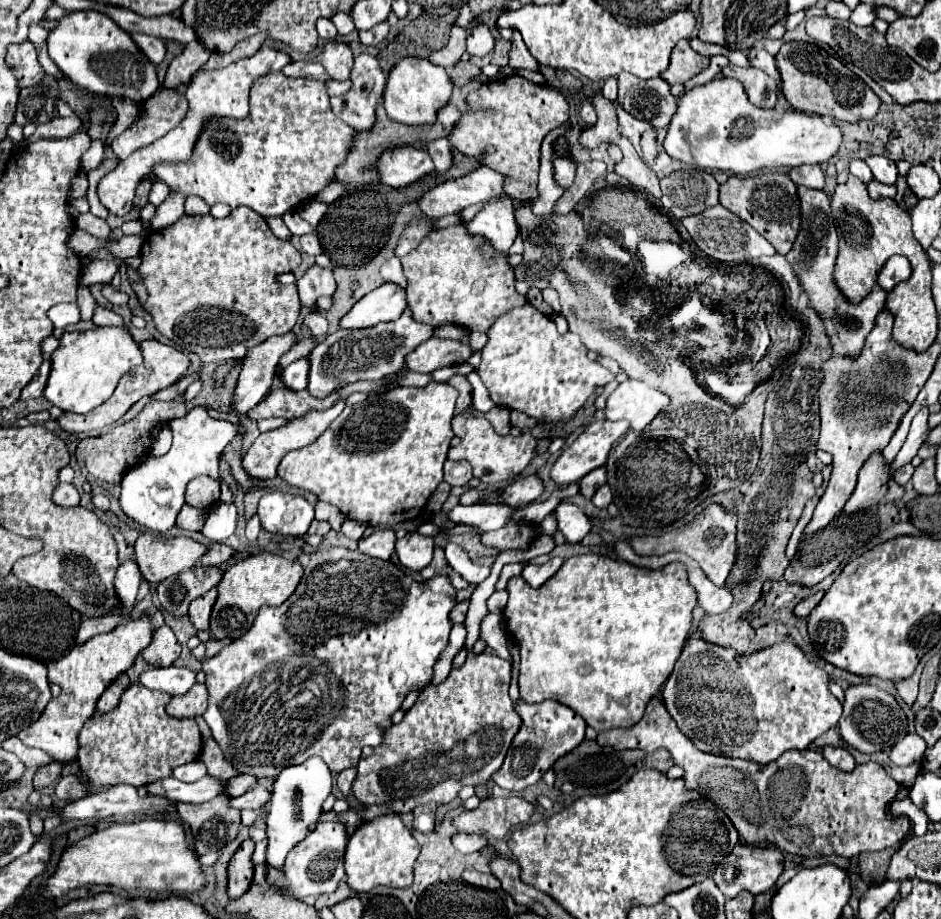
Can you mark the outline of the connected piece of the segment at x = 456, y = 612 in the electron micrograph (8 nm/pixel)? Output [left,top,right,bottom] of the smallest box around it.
[448,600,468,624]

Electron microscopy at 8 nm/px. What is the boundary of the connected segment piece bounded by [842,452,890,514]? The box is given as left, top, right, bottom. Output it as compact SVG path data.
M874 452L860 468L856 490L852 498L846 502L842 512L850 514L862 506L874 506L882 502L888 492L888 482L890 482L890 464L886 462L882 452Z

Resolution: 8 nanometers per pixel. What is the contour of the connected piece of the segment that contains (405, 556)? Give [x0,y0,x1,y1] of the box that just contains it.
[396,532,434,570]

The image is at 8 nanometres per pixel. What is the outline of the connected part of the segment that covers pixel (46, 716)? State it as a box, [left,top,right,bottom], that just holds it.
[18,614,154,762]

